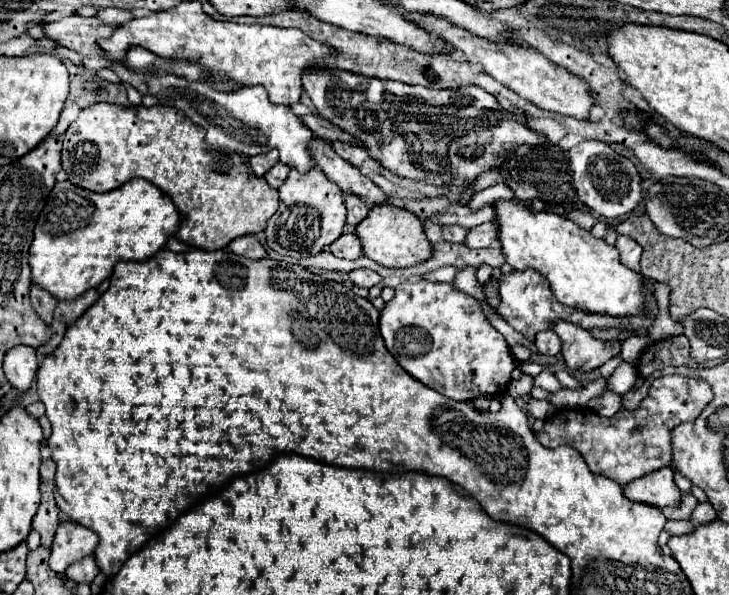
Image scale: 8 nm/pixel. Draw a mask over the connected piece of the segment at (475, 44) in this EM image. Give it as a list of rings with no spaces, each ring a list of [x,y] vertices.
[[[411,13],[407,17],[411,21],[415,21],[419,27],[443,37],[445,41],[451,41],[451,45],[457,51],[463,51],[463,55],[469,63],[481,65],[487,75],[495,77],[505,87],[509,87],[511,91],[515,91],[523,99],[531,101],[539,109],[553,111],[553,113],[559,113],[559,115],[569,115],[569,117],[575,117],[575,119],[591,119],[589,109],[593,107],[593,97],[591,97],[591,89],[589,89],[587,81],[569,73],[563,67],[555,67],[547,57],[543,57],[543,53],[539,53],[531,47],[513,45],[513,43],[493,43],[491,45],[491,41],[475,37],[469,31],[459,29],[459,27],[455,27],[455,25],[443,21],[443,19],[431,17],[431,15]]]

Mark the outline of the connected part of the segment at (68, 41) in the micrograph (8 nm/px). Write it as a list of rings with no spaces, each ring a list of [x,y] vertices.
[[[69,15],[61,21],[47,23],[45,29],[47,37],[81,55],[103,55],[103,51],[97,47],[97,39],[109,37],[115,31],[115,27],[101,23],[97,17],[85,19],[79,15]]]

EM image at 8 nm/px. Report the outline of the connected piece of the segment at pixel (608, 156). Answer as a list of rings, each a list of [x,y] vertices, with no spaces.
[[[583,141],[569,151],[571,171],[579,201],[587,205],[591,211],[615,219],[625,213],[631,213],[643,199],[641,177],[633,165],[633,161],[617,155],[609,145],[601,141]]]

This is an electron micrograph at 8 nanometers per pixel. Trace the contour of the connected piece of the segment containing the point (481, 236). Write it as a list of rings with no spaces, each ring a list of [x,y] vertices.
[[[481,223],[473,229],[467,231],[465,245],[471,249],[481,249],[481,247],[491,247],[497,243],[497,229],[493,223]]]

